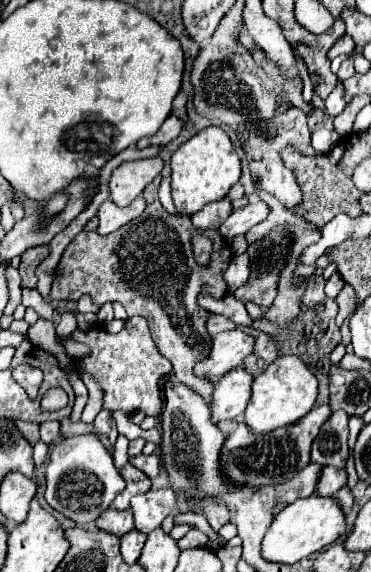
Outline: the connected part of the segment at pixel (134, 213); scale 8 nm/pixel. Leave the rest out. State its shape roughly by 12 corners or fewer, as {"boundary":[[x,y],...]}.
{"boundary":[[142,196],[130,206],[104,200],[98,208],[98,232],[104,234],[144,212]]}

